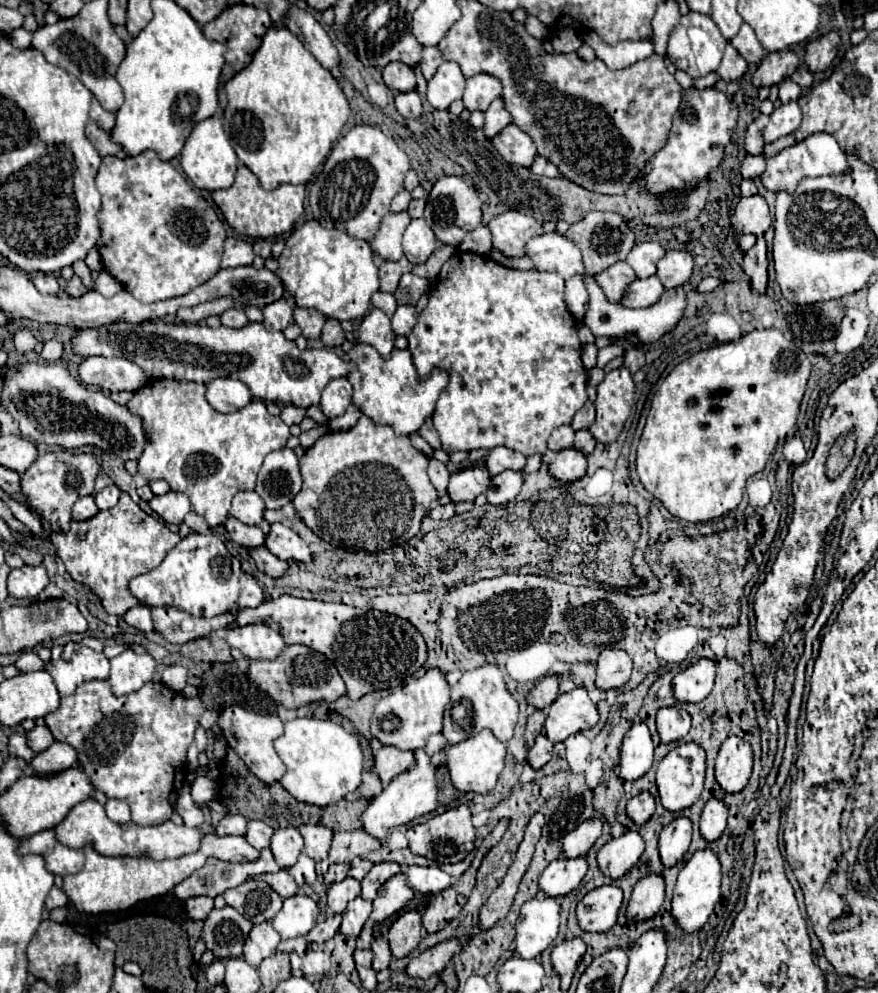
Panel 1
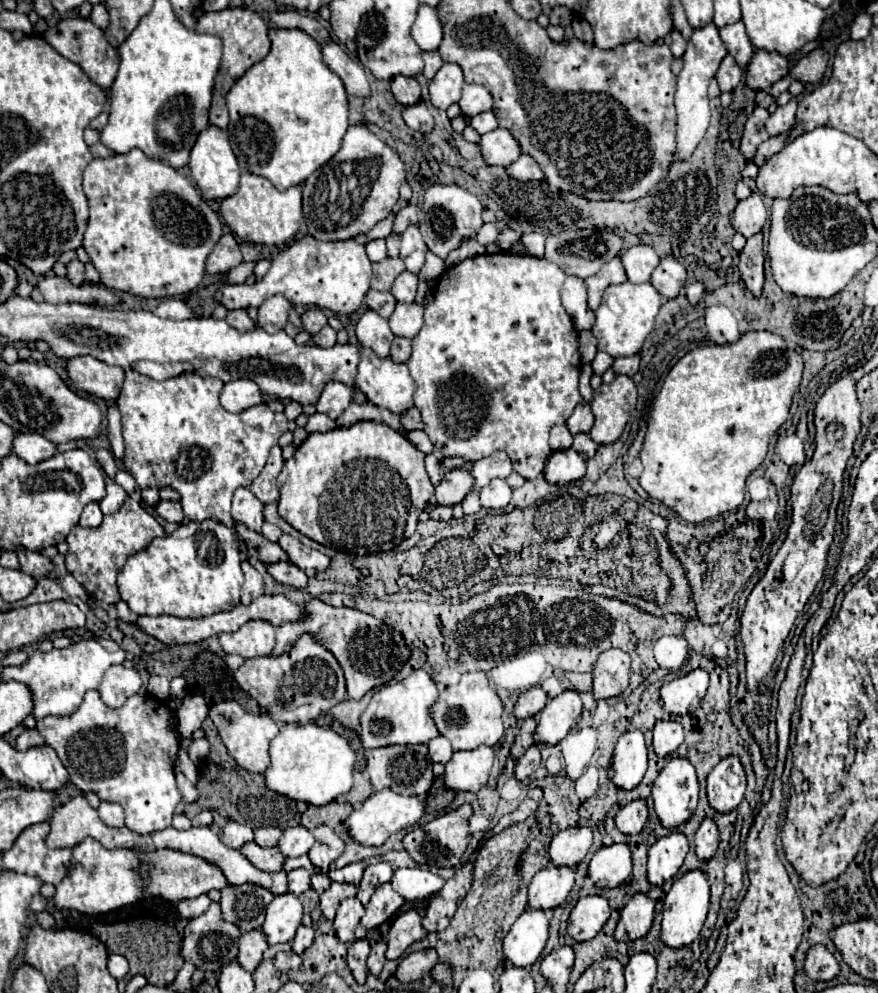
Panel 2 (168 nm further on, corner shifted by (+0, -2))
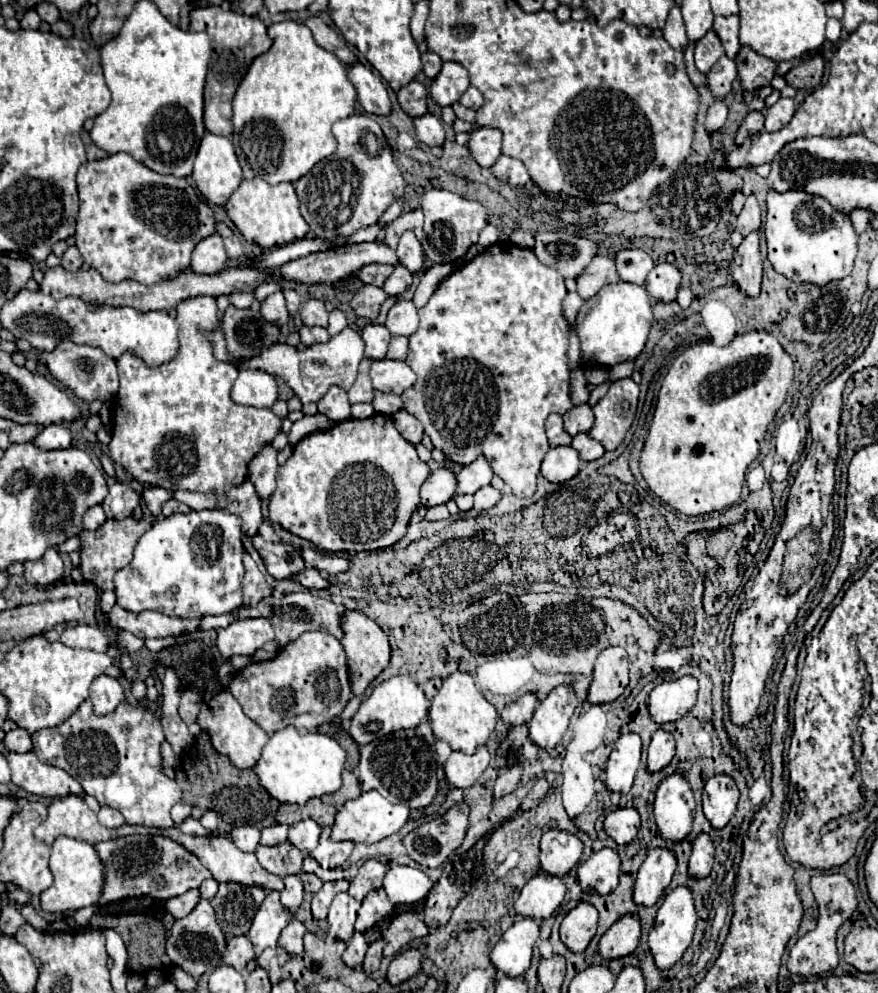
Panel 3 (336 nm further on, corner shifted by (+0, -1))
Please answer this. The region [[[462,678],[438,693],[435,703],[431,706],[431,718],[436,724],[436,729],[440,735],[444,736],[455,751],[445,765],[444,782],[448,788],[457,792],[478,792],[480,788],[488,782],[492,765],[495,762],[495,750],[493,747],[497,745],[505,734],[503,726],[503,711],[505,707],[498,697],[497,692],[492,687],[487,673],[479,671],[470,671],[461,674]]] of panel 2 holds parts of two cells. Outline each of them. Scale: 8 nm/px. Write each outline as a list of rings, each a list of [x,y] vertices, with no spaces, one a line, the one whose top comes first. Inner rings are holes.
[[[470,671],[461,674],[462,678],[438,693],[431,706],[431,718],[440,735],[444,736],[454,751],[475,750],[479,746],[495,747],[505,734],[503,711],[505,707],[492,687],[487,673]]]
[[[482,745],[475,750],[455,751],[445,765],[444,782],[457,792],[478,792],[488,782],[495,762],[493,747]]]

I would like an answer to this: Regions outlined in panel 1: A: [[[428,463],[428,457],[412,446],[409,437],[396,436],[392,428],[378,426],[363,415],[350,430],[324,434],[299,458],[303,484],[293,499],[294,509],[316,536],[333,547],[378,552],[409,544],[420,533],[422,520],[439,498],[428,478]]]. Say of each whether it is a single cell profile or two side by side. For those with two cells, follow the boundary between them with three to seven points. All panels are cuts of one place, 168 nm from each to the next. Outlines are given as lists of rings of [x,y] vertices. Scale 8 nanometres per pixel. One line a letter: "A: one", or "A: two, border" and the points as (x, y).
A: one

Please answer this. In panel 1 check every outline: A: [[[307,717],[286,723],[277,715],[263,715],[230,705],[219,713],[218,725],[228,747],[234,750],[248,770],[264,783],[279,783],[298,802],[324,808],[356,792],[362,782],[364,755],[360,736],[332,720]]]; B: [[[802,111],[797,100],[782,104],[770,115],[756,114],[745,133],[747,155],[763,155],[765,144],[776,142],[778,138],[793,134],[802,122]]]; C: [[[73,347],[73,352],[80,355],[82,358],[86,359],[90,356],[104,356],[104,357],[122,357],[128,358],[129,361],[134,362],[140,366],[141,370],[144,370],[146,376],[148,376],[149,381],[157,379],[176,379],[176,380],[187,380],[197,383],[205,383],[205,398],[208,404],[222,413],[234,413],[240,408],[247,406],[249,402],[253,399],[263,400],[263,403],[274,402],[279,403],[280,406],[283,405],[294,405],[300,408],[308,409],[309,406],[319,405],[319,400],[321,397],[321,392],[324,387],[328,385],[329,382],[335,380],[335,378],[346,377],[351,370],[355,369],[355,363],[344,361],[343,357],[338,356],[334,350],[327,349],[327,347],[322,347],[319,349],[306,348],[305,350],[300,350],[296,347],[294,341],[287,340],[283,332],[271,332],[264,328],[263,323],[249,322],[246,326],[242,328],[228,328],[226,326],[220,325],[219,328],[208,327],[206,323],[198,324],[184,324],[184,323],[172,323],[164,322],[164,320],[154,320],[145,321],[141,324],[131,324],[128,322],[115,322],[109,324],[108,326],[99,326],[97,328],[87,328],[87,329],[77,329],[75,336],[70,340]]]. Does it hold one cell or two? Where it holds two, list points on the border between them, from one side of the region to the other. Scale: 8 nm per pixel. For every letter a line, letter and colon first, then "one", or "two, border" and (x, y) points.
A: two, border (283, 723), (283, 732), (273, 742), (275, 752), (285, 766), (279, 782)
B: two, border (769, 115), (762, 131), (762, 138), (765, 143)
C: two, border (205, 383), (214, 377), (237, 379), (249, 389), (253, 398)

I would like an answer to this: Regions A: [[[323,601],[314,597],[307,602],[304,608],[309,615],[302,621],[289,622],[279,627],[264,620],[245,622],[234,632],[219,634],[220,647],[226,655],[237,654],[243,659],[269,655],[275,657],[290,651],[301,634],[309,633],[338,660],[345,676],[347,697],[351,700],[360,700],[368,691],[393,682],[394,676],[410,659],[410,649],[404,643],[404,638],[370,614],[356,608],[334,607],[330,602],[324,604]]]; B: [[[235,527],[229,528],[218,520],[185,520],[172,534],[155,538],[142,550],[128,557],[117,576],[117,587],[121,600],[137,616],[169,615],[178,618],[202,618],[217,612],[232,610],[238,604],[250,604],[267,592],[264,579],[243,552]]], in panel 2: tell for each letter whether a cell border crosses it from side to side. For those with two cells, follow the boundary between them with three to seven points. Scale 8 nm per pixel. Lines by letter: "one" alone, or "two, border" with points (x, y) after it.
A: two, border (275, 627), (274, 644), (271, 654)
B: two, border (242, 556), (240, 568), (244, 580), (240, 588), (241, 602)

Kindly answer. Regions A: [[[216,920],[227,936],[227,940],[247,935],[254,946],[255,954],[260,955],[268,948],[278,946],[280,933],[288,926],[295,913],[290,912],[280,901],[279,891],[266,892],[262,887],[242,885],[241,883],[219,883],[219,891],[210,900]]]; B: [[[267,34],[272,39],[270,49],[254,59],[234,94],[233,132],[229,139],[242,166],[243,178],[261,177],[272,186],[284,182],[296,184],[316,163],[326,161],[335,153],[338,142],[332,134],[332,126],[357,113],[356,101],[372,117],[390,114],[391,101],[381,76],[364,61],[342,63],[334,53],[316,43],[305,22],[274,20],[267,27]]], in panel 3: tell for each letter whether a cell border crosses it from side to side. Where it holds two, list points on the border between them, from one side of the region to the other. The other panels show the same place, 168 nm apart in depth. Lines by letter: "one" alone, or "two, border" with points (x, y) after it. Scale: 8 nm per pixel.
A: two, border (267, 892), (259, 909), (251, 919), (251, 925), (247, 934)
B: two, border (346, 65), (346, 75), (355, 88), (357, 100)

